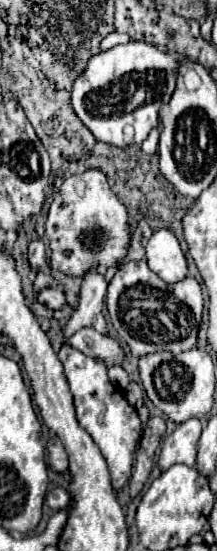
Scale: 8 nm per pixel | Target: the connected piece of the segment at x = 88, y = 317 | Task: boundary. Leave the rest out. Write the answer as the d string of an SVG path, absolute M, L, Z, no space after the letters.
M94 267L82 277L80 285L80 303L78 309L70 315L68 323L62 327L64 337L68 339L82 327L94 327L100 333L108 333L106 319L102 315L102 305L104 305L104 295L106 295L106 279L100 275Z

